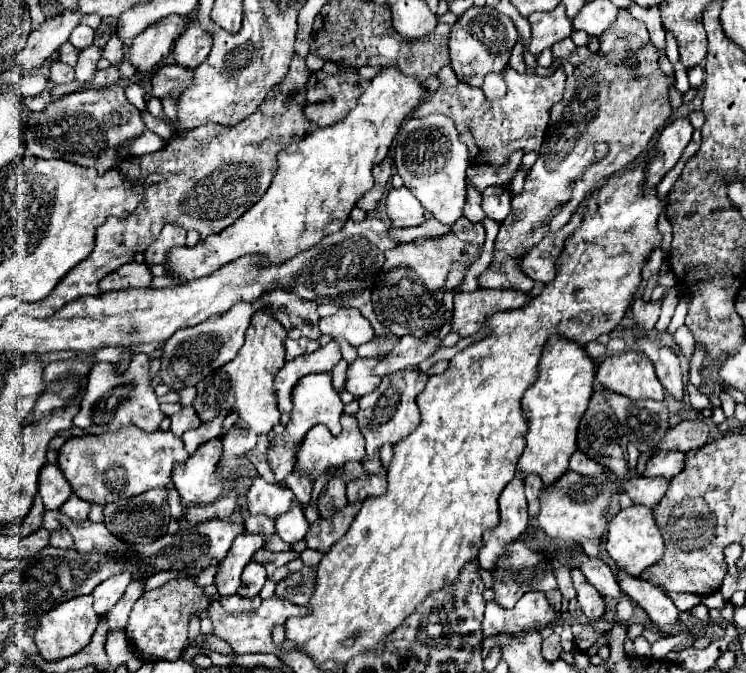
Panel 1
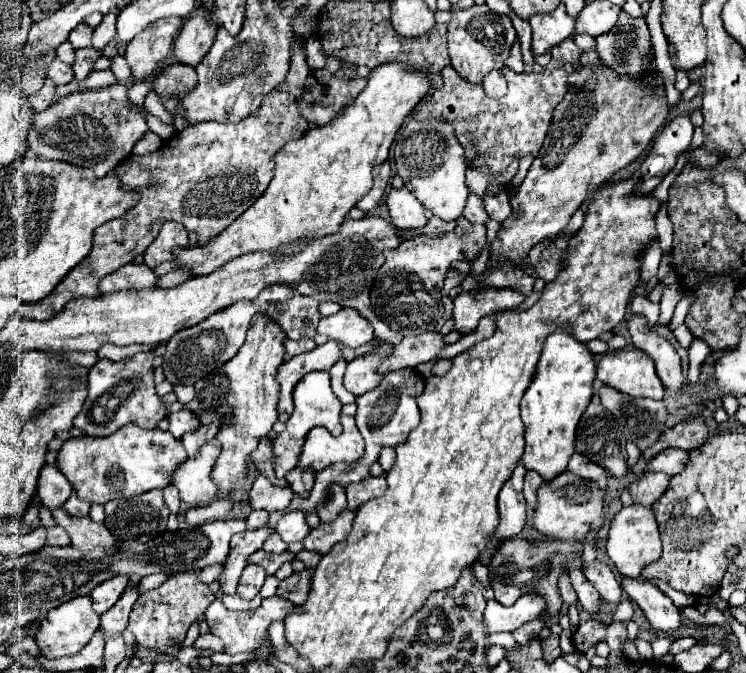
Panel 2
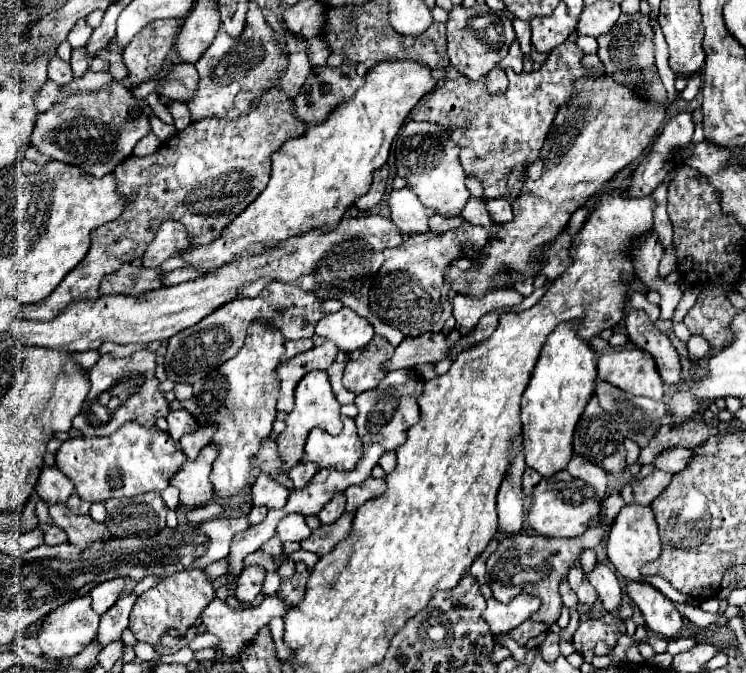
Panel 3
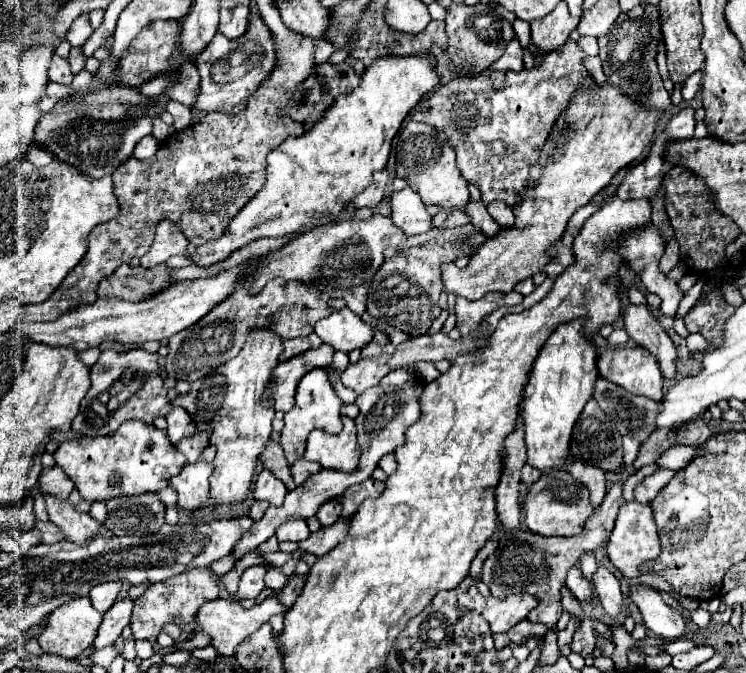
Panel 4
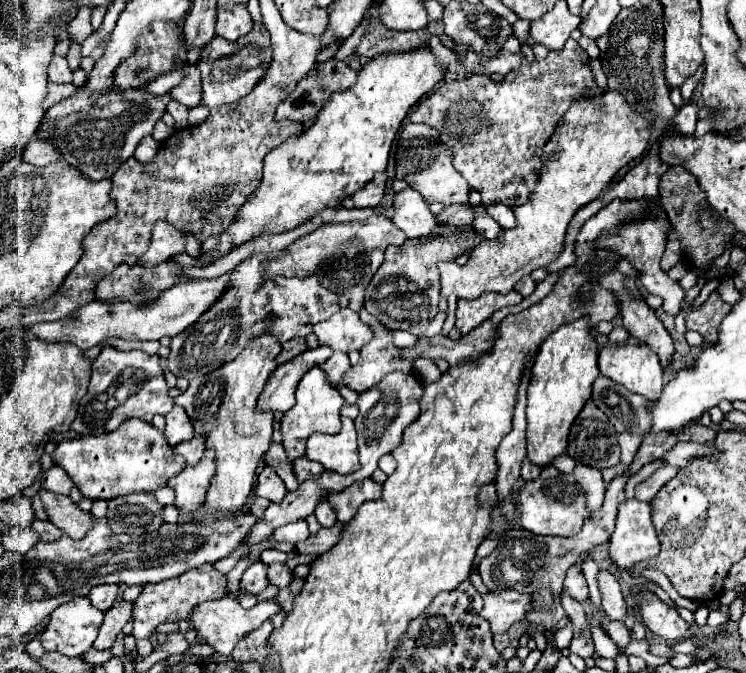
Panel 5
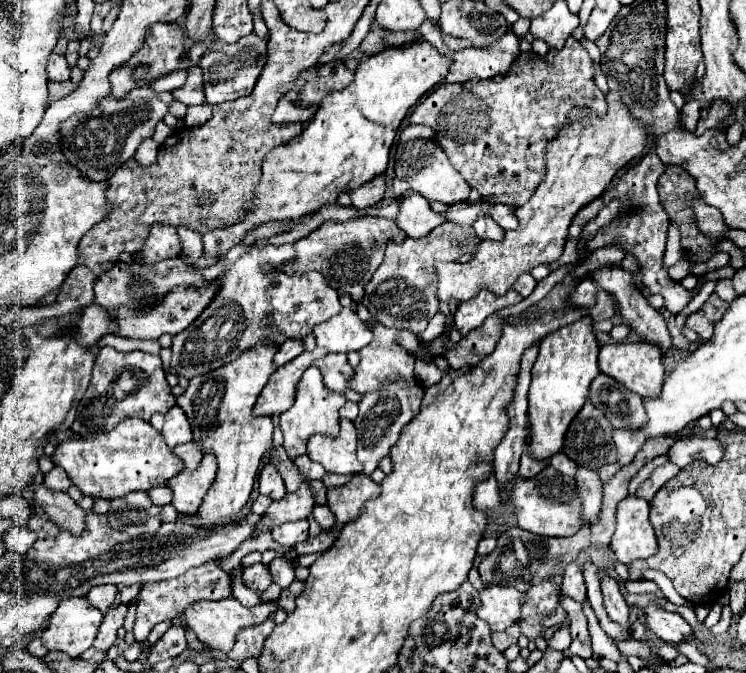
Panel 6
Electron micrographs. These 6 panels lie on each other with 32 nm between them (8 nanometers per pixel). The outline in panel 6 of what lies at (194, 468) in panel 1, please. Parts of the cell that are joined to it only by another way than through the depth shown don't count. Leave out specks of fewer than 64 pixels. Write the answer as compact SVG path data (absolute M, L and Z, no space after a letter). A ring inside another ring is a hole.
M206 454L196 470L182 470L178 476L168 480L168 486L174 490L172 506L182 514L196 514L214 476L216 476L214 454Z

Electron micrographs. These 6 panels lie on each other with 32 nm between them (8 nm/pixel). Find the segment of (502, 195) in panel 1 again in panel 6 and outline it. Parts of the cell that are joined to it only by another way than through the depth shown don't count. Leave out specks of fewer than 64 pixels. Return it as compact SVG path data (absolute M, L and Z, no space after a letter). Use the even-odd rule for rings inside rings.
M494 204L488 212L504 230L512 230L516 228L516 216L514 216L514 208L508 208L506 204Z

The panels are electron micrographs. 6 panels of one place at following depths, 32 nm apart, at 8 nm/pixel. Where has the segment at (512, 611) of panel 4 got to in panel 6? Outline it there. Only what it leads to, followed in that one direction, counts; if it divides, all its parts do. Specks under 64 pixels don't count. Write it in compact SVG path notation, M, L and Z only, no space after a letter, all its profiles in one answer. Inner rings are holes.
M488 586L480 592L480 600L482 606L476 614L490 624L492 632L504 632L508 626L520 620L524 596L516 588Z

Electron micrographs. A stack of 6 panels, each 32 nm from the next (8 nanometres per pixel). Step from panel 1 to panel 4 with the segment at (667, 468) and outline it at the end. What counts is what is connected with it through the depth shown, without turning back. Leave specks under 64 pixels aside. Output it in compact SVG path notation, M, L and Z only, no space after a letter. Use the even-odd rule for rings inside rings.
M672 446L670 450L664 452L664 456L660 456L660 458L656 460L656 464L658 464L660 468L668 468L668 470L678 472L678 470L686 468L686 464L688 464L694 456L698 456L698 448L694 448L694 446Z

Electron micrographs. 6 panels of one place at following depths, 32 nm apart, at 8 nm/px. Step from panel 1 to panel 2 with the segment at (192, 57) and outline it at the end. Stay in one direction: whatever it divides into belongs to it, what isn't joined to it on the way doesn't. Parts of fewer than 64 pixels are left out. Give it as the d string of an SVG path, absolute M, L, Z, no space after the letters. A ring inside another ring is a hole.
M200 8L184 22L180 36L174 42L174 56L180 64L196 66L208 50L212 48L216 32L216 22L212 16L206 16Z

